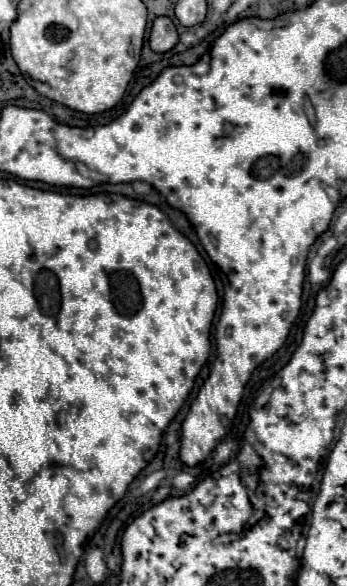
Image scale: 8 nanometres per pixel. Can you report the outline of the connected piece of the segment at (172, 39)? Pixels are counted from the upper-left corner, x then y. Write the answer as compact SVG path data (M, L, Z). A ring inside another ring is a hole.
M162 16L162 18L156 18L154 24L152 24L152 30L150 30L150 48L154 52L168 52L176 46L178 42L178 32L176 32L176 26L170 18Z

